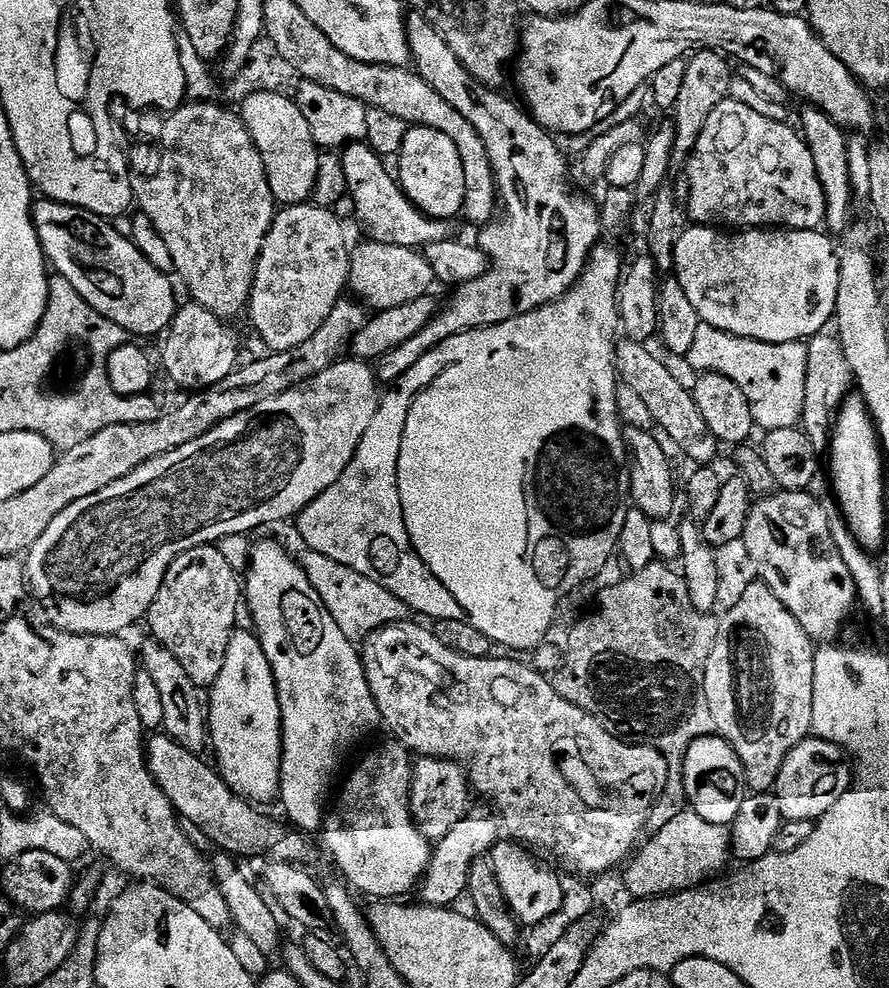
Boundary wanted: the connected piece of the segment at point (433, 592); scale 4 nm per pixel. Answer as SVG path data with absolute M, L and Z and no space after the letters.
M459 333L448 341L442 342L436 349L430 350L389 391L393 392L389 396L387 393L381 399L380 409L374 414L374 422L370 422L370 430L366 430L366 434L354 454L354 458L350 462L350 466L346 466L346 470L338 478L338 482L334 482L334 486L330 486L330 490L323 492L298 517L300 536L309 544L307 547L311 551L322 554L326 558L330 558L334 562L338 562L366 578L378 582L378 586L390 590L390 594L394 594L403 604L409 606L424 604L420 608L422 615L429 616L432 620L450 620L450 622L455 622L460 626L464 626L464 618L458 612L456 600L452 600L448 590L444 590L440 586L440 582L432 576L428 566L412 552L408 524L406 524L406 514L404 514L403 489L400 483L400 446L402 446L402 441L404 441L406 425L408 425L408 420L410 420L408 408L410 408L412 400L428 384L432 384L444 372L444 368L450 368L452 364L458 366L458 362L470 360L472 354L474 354L474 338L468 340L468 338L464 338L464 333Z

